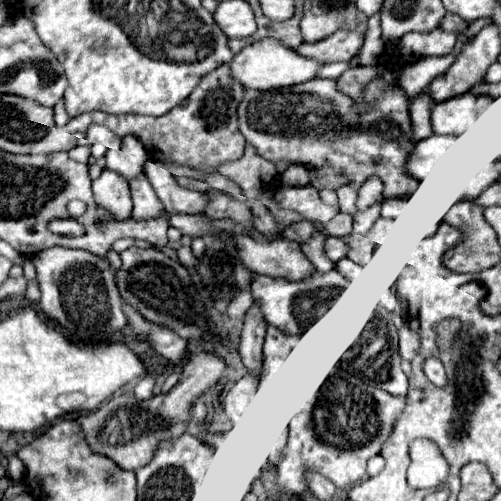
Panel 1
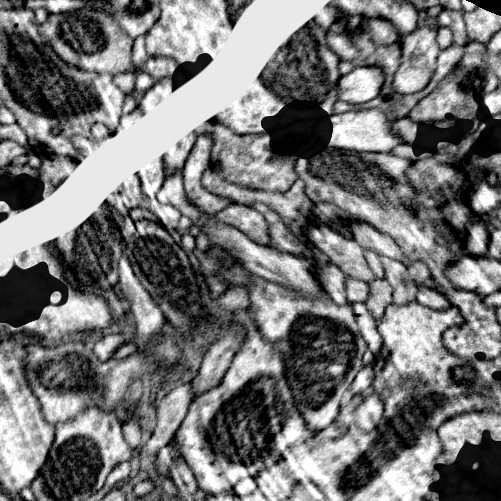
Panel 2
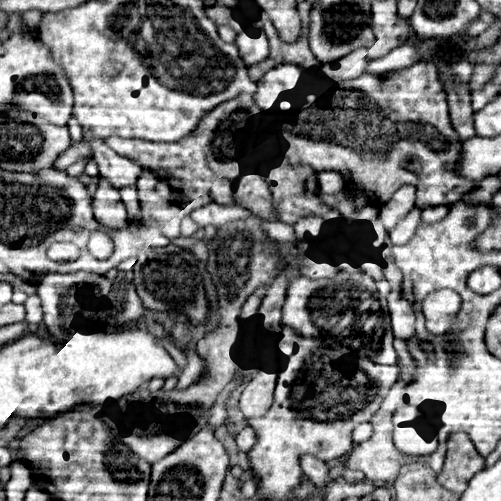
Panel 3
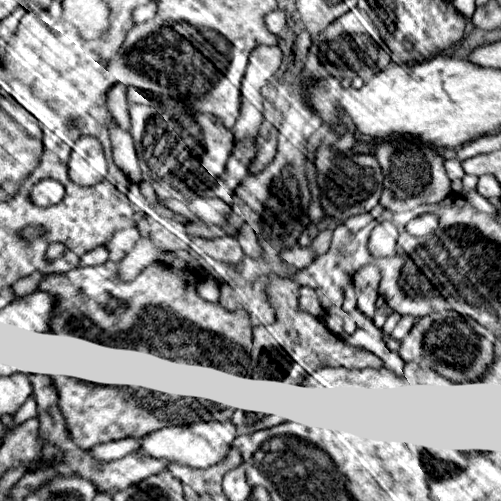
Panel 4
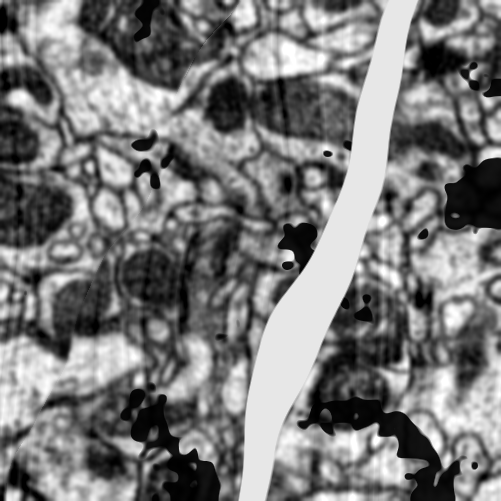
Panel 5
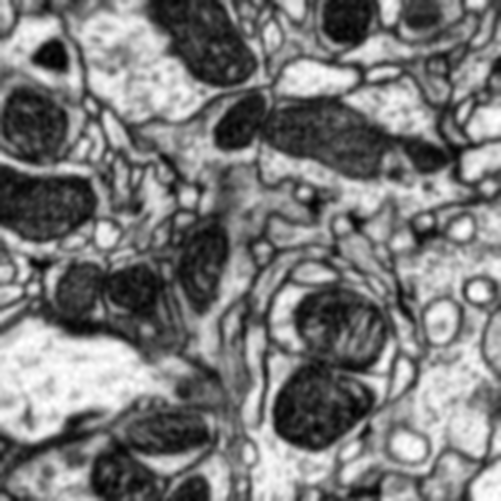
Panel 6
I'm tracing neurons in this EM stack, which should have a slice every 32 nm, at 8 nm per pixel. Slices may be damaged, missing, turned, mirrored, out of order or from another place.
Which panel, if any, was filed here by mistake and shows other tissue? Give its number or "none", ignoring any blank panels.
none

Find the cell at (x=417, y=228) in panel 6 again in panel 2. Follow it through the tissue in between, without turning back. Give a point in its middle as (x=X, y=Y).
(x=431, y=299)

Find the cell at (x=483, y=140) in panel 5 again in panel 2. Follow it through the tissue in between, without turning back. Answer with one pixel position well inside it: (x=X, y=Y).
(x=476, y=245)

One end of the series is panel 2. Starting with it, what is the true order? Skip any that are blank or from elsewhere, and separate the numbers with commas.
2, 1, 5, 3, 4, 6

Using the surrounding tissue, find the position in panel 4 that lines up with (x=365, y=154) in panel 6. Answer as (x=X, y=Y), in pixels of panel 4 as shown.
(x=148, y=327)

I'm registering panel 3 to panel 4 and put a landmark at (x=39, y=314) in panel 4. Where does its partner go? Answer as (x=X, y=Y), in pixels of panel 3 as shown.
(x=477, y=155)

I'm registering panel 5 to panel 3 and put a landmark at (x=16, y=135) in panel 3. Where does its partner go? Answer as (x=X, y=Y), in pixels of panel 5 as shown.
(x=9, y=131)

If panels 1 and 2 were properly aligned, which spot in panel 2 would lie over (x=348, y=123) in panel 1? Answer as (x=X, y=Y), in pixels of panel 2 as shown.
(x=406, y=205)

